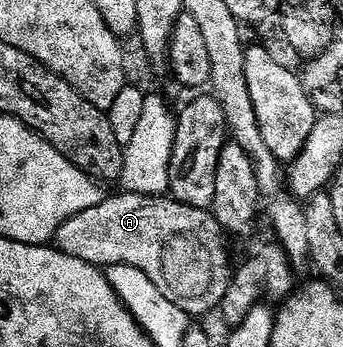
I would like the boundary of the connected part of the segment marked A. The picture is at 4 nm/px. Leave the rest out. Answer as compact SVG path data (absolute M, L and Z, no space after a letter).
M122 192L119 198L103 197L96 208L88 208L72 216L54 234L53 245L76 260L84 260L99 268L126 267L139 270L160 288L167 298L172 299L176 308L191 316L217 311L232 281L232 270L226 267L222 255L223 231L210 210L197 210L169 196L152 194L131 194Z

